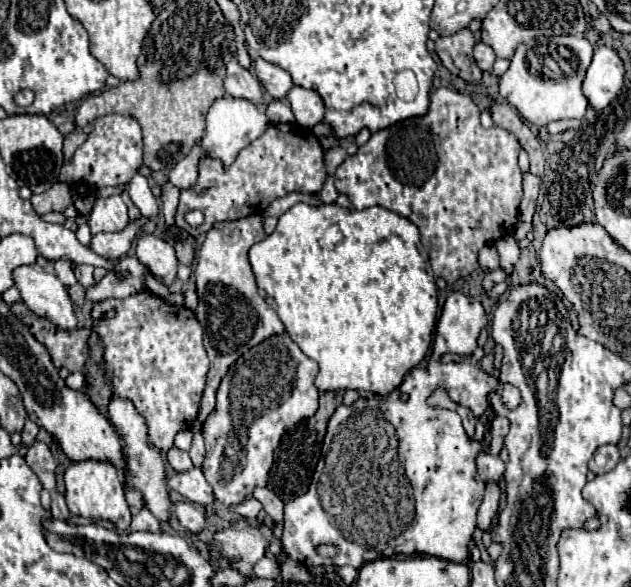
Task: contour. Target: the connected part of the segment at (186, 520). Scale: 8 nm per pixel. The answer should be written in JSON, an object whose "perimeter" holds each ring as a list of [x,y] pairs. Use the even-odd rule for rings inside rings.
{"perimeter":[[[176,502],[172,510],[174,510],[174,514],[178,516],[180,524],[186,526],[188,530],[200,532],[200,530],[204,528],[206,516],[204,516],[204,510],[198,508],[196,504],[192,504],[192,502]]]}

